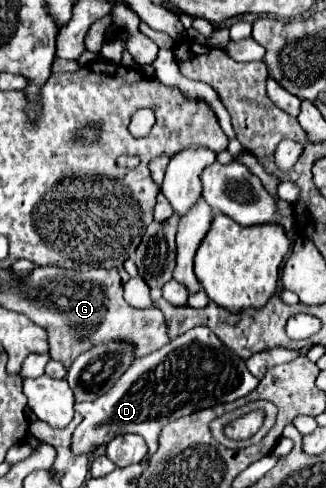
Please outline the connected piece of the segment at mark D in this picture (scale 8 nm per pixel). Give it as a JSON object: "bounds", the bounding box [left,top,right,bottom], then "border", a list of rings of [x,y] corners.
{"bounds":[72,326,260,468],"border":[[[196,326],[156,352],[142,356],[142,360],[134,360],[128,372],[124,372],[124,376],[104,396],[94,402],[82,402],[84,420],[74,432],[72,450],[76,454],[88,452],[108,444],[108,440],[120,436],[122,432],[132,432],[140,434],[148,444],[148,454],[142,462],[146,468],[148,458],[158,448],[160,430],[170,422],[170,414],[172,420],[178,420],[216,404],[234,402],[236,398],[250,394],[258,382],[260,380],[248,372],[240,356],[236,356],[222,342],[218,344],[212,330],[206,326]]]}

